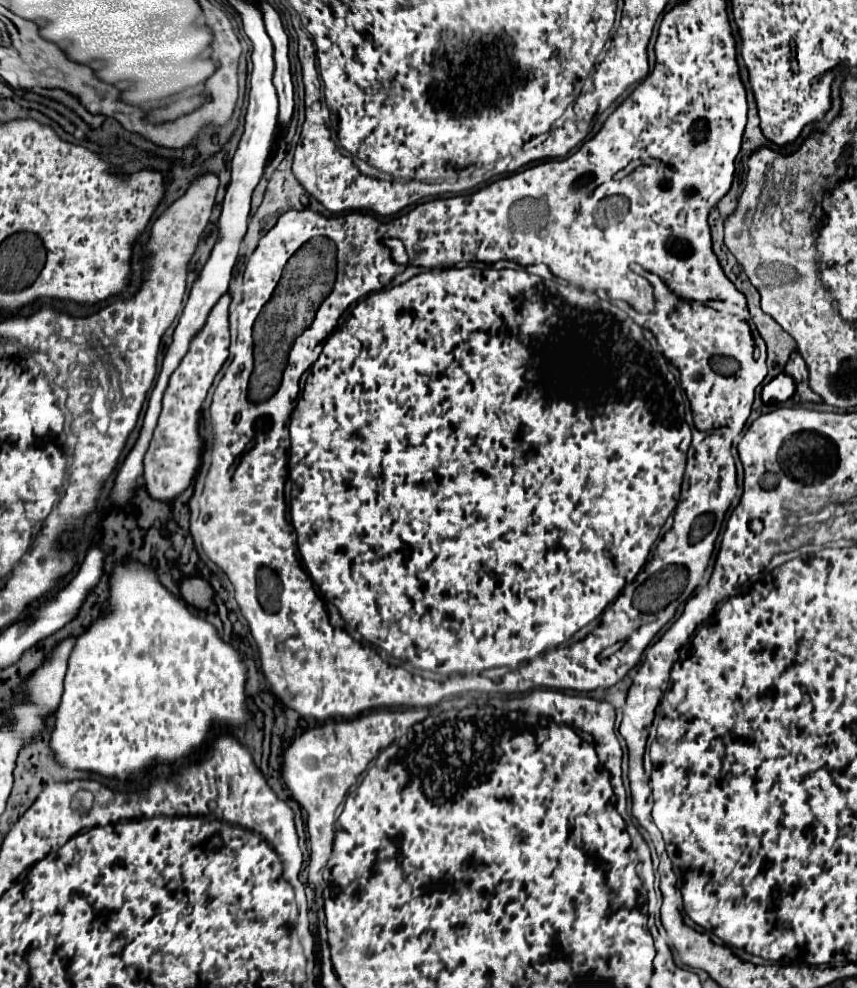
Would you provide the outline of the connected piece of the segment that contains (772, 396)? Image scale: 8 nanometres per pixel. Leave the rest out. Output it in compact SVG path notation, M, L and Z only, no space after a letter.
M778 374L770 384L762 390L762 400L768 406L776 406L786 402L794 394L794 380L788 374Z

